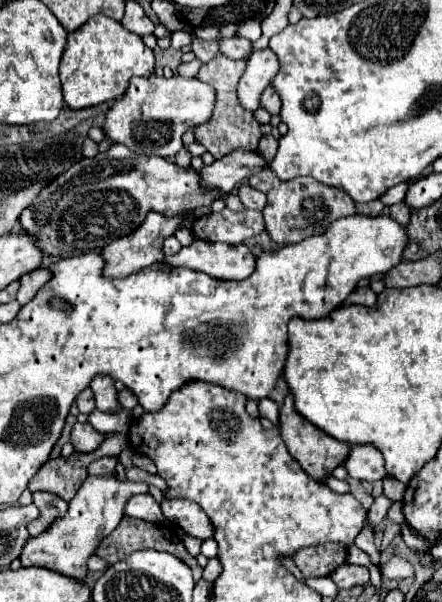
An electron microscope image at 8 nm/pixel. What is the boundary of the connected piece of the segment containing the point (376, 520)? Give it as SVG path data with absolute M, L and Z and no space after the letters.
M376 496L374 498L374 502L372 502L370 510L368 510L368 520L370 520L372 526L378 526L386 518L386 512L388 512L390 504L392 502L386 496Z

